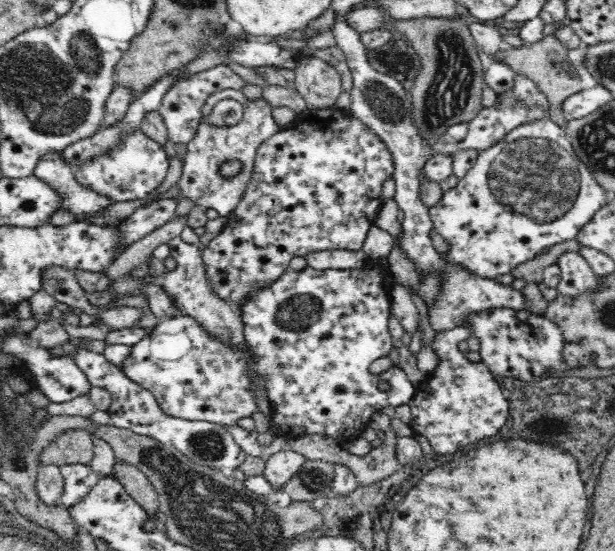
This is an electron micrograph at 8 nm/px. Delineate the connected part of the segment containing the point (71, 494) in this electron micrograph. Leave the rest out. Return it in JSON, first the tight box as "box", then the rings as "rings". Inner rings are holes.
{"box":[60,464,100,507],"rings":[[[62,464],[60,471],[64,478],[60,500],[65,507],[80,501],[80,498],[83,498],[83,495],[86,495],[100,479],[91,466],[85,464]]]}

